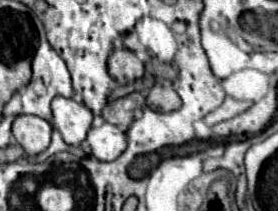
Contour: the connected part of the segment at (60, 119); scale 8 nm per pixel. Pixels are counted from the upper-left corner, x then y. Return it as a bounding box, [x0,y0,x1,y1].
[51,96,93,146]

